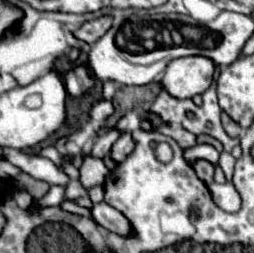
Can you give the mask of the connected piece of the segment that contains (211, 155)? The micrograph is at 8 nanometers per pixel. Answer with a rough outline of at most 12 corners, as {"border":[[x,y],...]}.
{"border":[[195,144],[183,150],[189,164],[207,160],[215,166],[219,152],[211,144]]}

